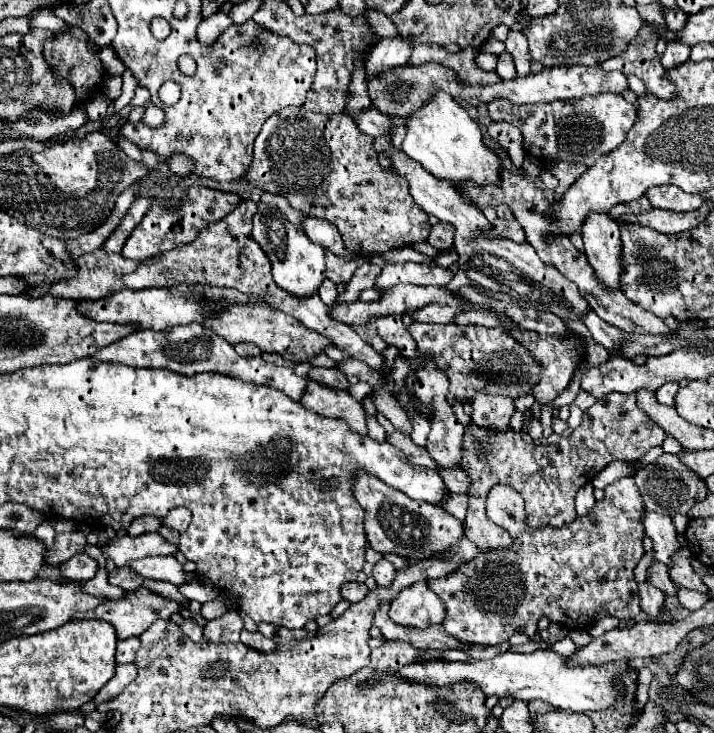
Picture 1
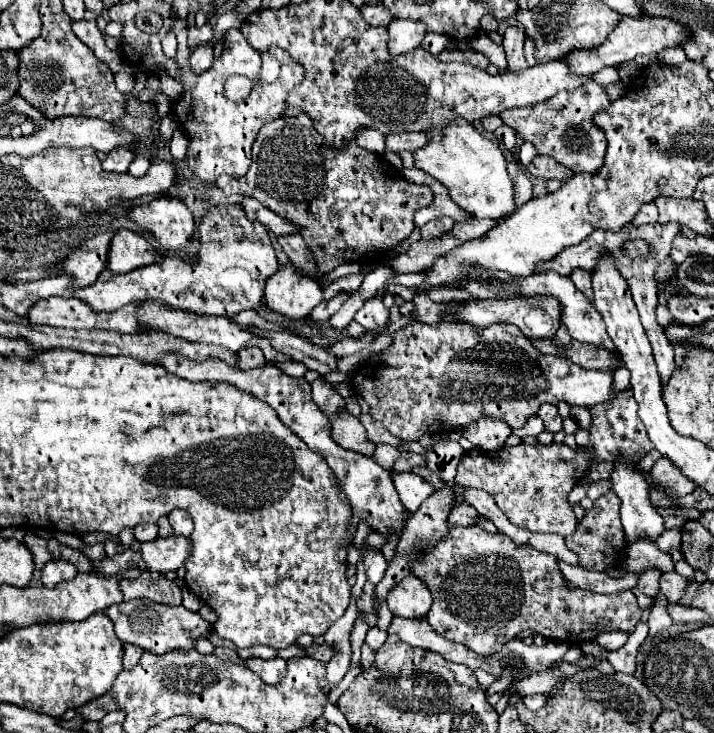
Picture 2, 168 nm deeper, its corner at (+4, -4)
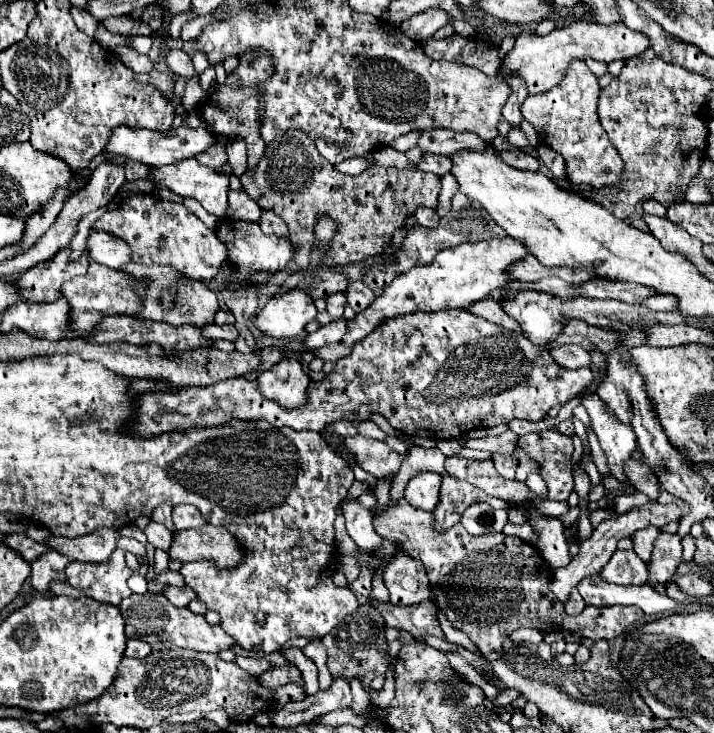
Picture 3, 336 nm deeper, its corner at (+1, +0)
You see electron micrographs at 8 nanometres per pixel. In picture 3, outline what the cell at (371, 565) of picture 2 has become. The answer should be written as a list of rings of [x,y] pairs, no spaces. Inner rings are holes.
[[[349,497],[343,499],[341,509],[347,521],[347,533],[351,535],[351,539],[365,553],[373,553],[381,545],[381,537],[373,529],[371,511],[365,509],[357,499],[349,499]]]

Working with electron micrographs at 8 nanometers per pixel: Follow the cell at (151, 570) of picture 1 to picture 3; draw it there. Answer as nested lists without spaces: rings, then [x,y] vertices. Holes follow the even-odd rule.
[[[95,529],[93,533],[75,539],[49,535],[43,543],[73,561],[103,563],[109,561],[109,555],[117,547],[119,537],[119,529]]]

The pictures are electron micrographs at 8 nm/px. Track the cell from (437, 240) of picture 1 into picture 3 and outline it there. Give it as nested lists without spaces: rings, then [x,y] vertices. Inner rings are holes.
[[[417,207],[415,219],[417,219],[417,223],[423,225],[423,227],[435,227],[435,225],[439,223],[439,217],[437,217],[435,209],[429,209],[429,207]]]

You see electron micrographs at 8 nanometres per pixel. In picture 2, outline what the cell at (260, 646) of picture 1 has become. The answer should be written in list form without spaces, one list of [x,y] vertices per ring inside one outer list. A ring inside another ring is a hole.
[[[248,657],[246,665],[268,685],[280,683],[282,675],[286,675],[286,659],[280,659],[280,657],[274,657],[274,659]]]

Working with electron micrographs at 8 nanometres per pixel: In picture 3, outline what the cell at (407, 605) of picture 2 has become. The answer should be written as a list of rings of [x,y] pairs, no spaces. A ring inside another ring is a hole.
[[[395,553],[385,565],[383,583],[389,589],[391,603],[405,607],[429,599],[429,579],[421,561],[407,557],[407,553]]]

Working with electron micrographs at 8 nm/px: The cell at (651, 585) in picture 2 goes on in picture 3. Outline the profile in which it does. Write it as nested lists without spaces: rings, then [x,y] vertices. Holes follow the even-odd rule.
[[[661,531],[649,563],[649,585],[669,581],[681,561],[681,537]]]

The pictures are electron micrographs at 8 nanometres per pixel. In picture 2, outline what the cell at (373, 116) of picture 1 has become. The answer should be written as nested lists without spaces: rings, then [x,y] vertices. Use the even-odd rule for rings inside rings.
[[[390,133],[386,135],[386,151],[414,151],[424,147],[428,137],[424,133]]]

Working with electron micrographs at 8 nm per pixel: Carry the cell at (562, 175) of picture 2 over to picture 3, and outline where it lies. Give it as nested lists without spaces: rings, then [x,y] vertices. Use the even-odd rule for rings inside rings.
[[[503,149],[503,151],[499,151],[499,157],[507,165],[511,165],[515,169],[521,169],[521,171],[539,171],[539,161],[535,157],[531,157],[531,155],[527,155],[527,153],[519,151],[519,149]]]

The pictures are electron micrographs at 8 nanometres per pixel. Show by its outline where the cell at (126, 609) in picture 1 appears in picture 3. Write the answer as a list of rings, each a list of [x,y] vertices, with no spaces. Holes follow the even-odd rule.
[[[143,593],[143,595],[131,595],[123,599],[121,613],[125,619],[125,633],[127,637],[143,639],[153,645],[153,649],[167,649],[167,647],[185,647],[205,653],[219,653],[223,649],[231,649],[237,645],[233,637],[229,637],[219,625],[209,625],[205,617],[191,613],[187,607],[173,607],[163,595],[155,593]]]

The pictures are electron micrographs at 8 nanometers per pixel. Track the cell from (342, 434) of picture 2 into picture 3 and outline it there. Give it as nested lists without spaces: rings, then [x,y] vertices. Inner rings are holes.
[[[363,435],[347,437],[345,445],[347,445],[349,453],[355,455],[357,465],[363,471],[367,471],[369,475],[373,475],[375,479],[395,477],[395,473],[399,471],[401,463],[407,459],[407,453],[399,455],[393,449],[389,449],[383,441],[367,439]]]

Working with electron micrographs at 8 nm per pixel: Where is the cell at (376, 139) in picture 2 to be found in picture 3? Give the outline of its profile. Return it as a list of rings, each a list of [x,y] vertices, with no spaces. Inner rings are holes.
[[[411,131],[411,133],[395,139],[395,141],[391,143],[391,147],[395,147],[395,149],[401,151],[401,153],[405,153],[405,151],[409,151],[409,149],[413,149],[413,147],[417,145],[417,137],[421,137],[421,131]]]

